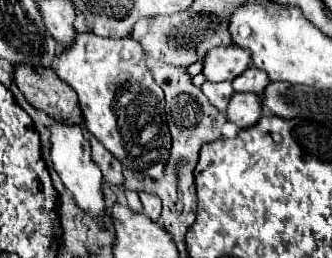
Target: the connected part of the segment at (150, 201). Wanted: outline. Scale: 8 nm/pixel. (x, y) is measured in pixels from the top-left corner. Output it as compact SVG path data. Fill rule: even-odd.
M139 192L139 198L143 202L143 214L147 214L151 220L157 220L161 214L161 200L147 192Z

